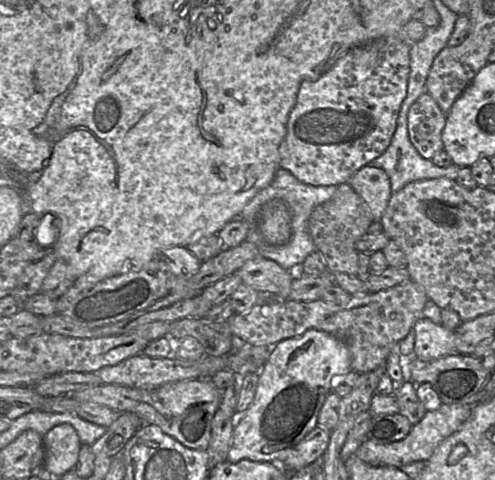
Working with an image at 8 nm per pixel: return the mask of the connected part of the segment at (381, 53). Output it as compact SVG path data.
M382 37L349 50L320 78L303 81L289 114L287 134L279 148L281 168L308 185L340 185L382 155L391 142L400 107L407 95L410 47L406 39Z

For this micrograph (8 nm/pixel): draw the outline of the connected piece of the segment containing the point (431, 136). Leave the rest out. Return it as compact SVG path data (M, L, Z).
M424 92L408 111L408 135L417 152L424 159L432 159L435 153L443 151L442 131L446 115L436 101Z

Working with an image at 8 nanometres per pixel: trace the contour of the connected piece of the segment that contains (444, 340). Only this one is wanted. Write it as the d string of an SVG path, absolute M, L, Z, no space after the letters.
M420 317L414 325L415 345L413 358L429 361L456 353L455 331Z

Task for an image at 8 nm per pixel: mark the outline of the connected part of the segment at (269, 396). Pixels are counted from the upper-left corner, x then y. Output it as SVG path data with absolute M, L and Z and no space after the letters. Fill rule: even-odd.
M309 329L303 335L285 339L272 348L272 352L259 371L259 381L254 399L248 409L236 418L227 461L237 463L242 459L279 464L291 450L315 427L326 397L335 382L352 371L347 346L331 334Z

